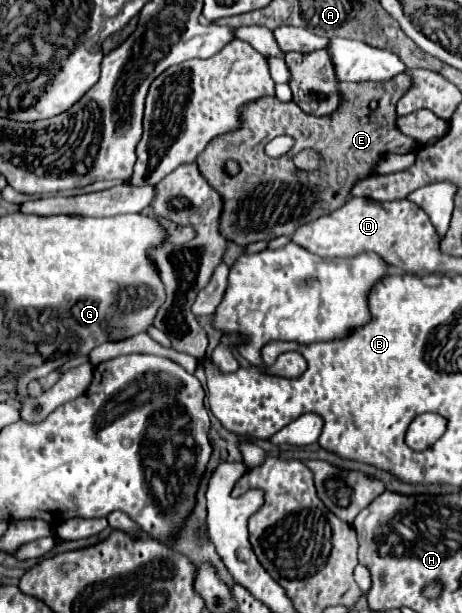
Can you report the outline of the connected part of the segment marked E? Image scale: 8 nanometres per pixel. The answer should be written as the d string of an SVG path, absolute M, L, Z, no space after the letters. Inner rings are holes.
M398 74L388 82L338 82L340 106L326 116L310 116L294 102L280 102L276 96L248 102L248 106L240 112L240 126L228 134L220 134L220 138L214 138L196 160L198 170L224 202L220 214L220 234L238 246L290 236L298 226L340 208L350 196L354 182L370 176L372 166L382 154L412 152L412 138L402 136L396 128L396 102L408 86L410 80L406 74ZM370 100L378 100L376 110L368 108ZM278 134L288 134L296 140L292 156L278 160L266 156L264 146ZM306 148L320 154L320 168L316 172L294 174L292 158ZM228 158L236 160L242 166L242 172L228 176L224 172L224 162Z

